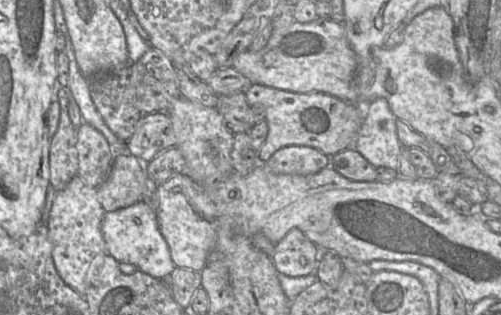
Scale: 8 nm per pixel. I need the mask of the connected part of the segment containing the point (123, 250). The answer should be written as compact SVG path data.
M143 200L125 208L105 212L101 232L106 253L118 262L133 264L141 272L156 279L167 278L176 267L171 259L167 242L159 230L156 212Z

